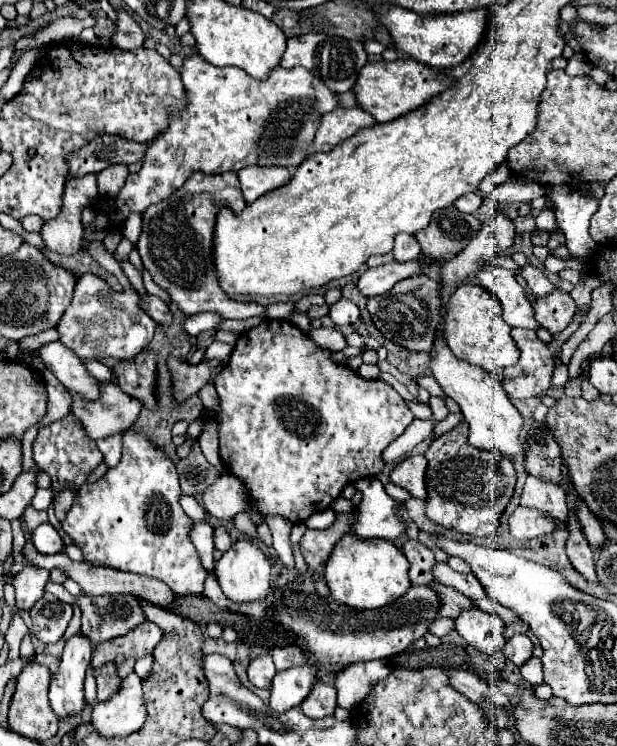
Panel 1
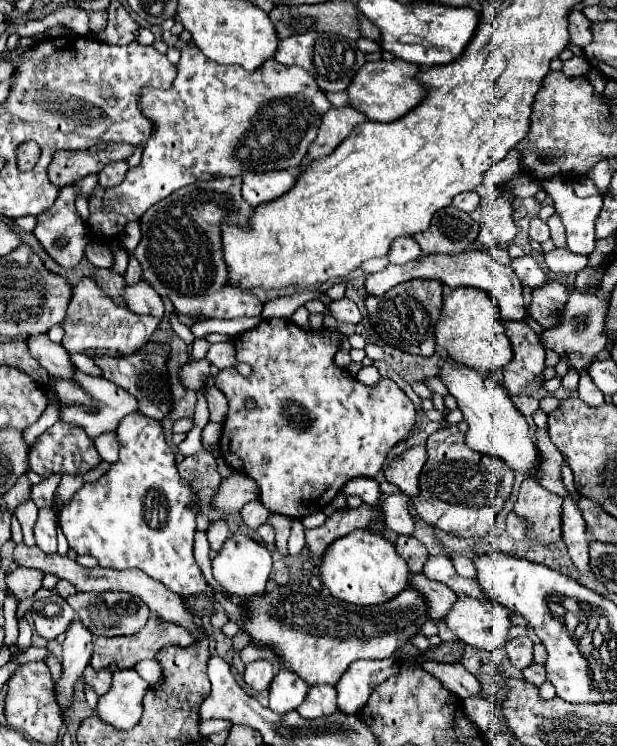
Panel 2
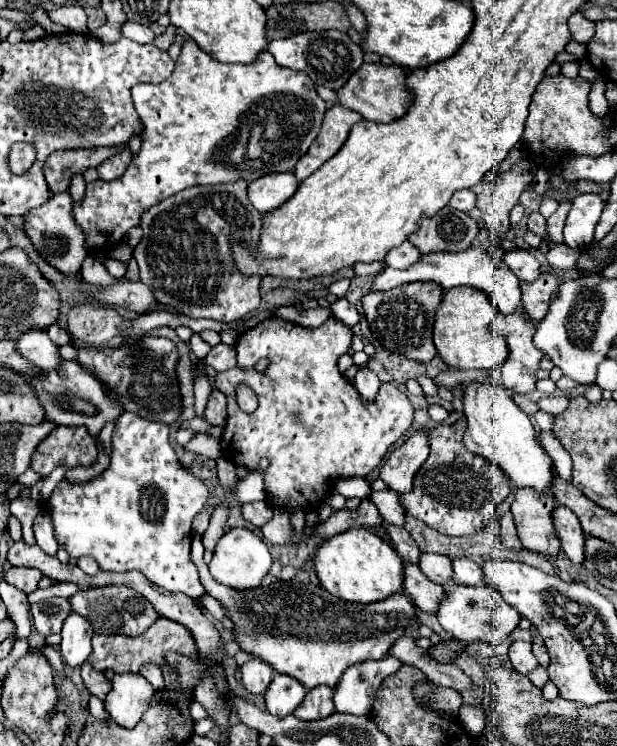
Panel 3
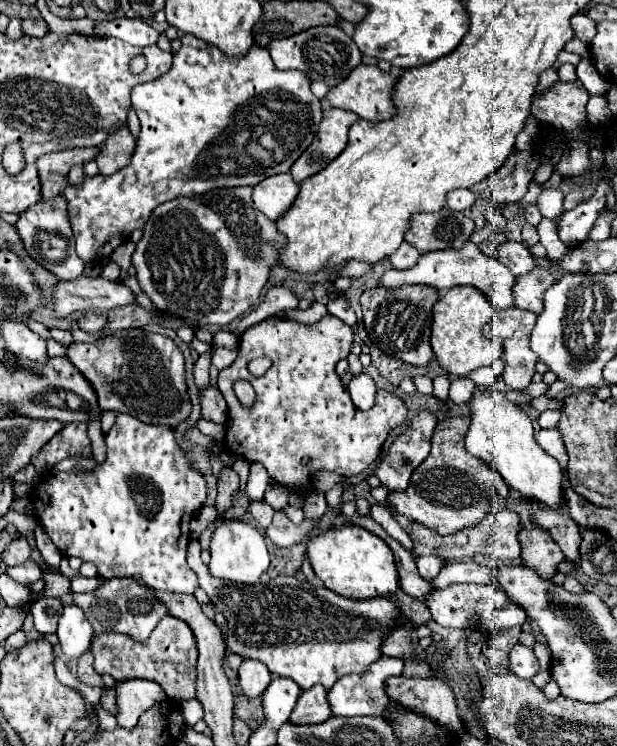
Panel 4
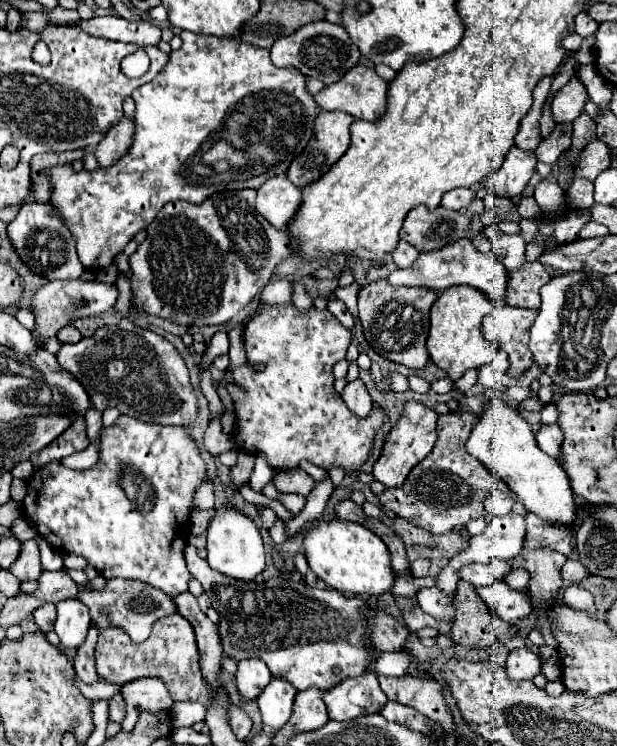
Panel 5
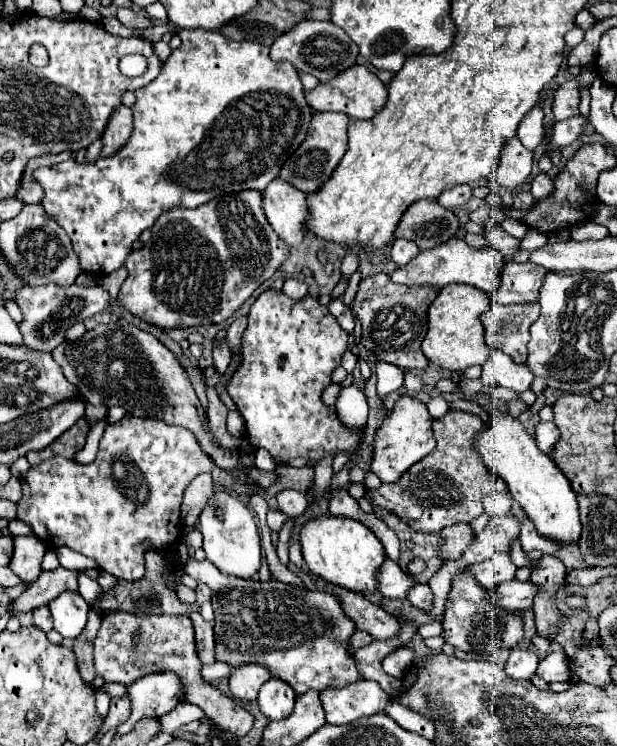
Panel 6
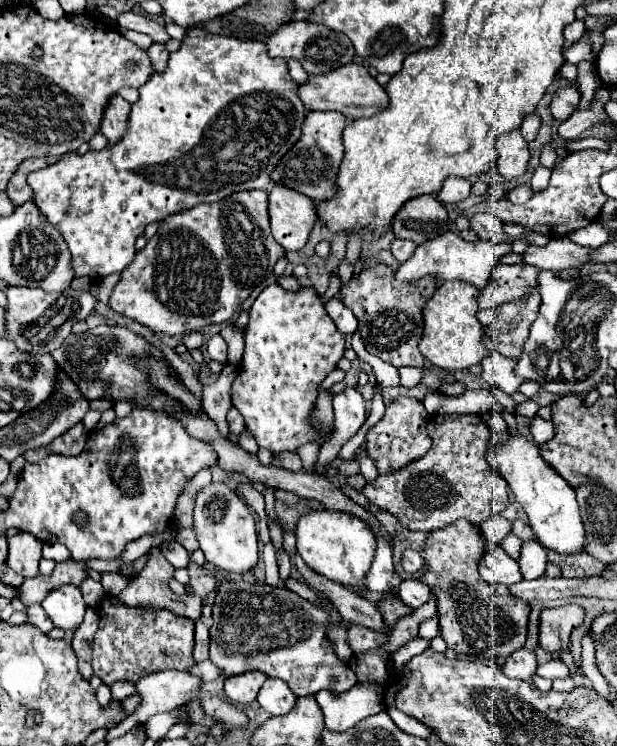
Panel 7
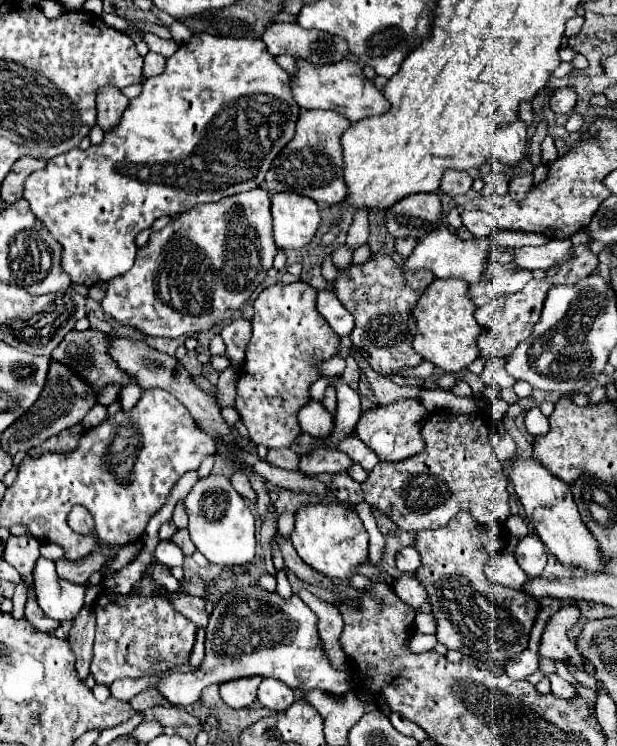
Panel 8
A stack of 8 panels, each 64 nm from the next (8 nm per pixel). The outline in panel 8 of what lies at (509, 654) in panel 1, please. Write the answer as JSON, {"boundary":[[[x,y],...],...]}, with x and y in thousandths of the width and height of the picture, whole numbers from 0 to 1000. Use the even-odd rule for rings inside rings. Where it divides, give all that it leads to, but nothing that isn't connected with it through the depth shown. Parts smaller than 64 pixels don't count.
{"boundary":[[[849,871],[843,879],[833,879],[830,885],[820,887],[820,903],[830,912],[853,912],[862,901],[872,898],[872,877],[862,871]]]}

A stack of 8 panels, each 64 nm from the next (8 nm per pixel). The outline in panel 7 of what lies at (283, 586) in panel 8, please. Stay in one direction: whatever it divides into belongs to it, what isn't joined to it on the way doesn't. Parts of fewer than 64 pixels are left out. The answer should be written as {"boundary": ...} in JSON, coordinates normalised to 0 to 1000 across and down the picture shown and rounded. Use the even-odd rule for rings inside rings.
{"boundary":[[[464,740],[454,743],[454,748],[451,748],[451,761],[454,761],[454,777],[457,777],[457,786],[464,786],[464,777],[470,775],[470,764],[473,764],[473,756],[470,756]]]}

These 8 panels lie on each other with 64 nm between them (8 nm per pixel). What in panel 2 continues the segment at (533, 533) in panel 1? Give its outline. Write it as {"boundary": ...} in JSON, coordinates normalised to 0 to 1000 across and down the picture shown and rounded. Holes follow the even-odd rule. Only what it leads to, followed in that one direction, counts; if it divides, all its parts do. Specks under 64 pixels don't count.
{"boundary":[[[827,686],[823,694],[820,694],[820,713],[833,724],[849,724],[853,721],[853,705],[849,705],[849,700],[833,686]]]}

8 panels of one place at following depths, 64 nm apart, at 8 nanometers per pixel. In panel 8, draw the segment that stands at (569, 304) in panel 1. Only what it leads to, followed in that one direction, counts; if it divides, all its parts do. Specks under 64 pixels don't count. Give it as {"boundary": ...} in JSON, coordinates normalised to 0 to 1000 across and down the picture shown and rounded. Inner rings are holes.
{"boundary":[[[791,351],[784,370],[778,378],[759,383],[759,399],[771,410],[791,408],[807,394],[840,391],[862,375],[862,367],[849,359],[840,359],[836,354],[810,354],[810,351]]]}

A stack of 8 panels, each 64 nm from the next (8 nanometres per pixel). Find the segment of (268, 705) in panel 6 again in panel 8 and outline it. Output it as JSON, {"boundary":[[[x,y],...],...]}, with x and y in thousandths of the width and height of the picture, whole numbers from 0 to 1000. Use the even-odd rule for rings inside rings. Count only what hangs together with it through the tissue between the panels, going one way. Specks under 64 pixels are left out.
{"boundary":[[[428,909],[418,922],[418,941],[438,952],[464,952],[476,941],[476,925],[447,909]]]}

